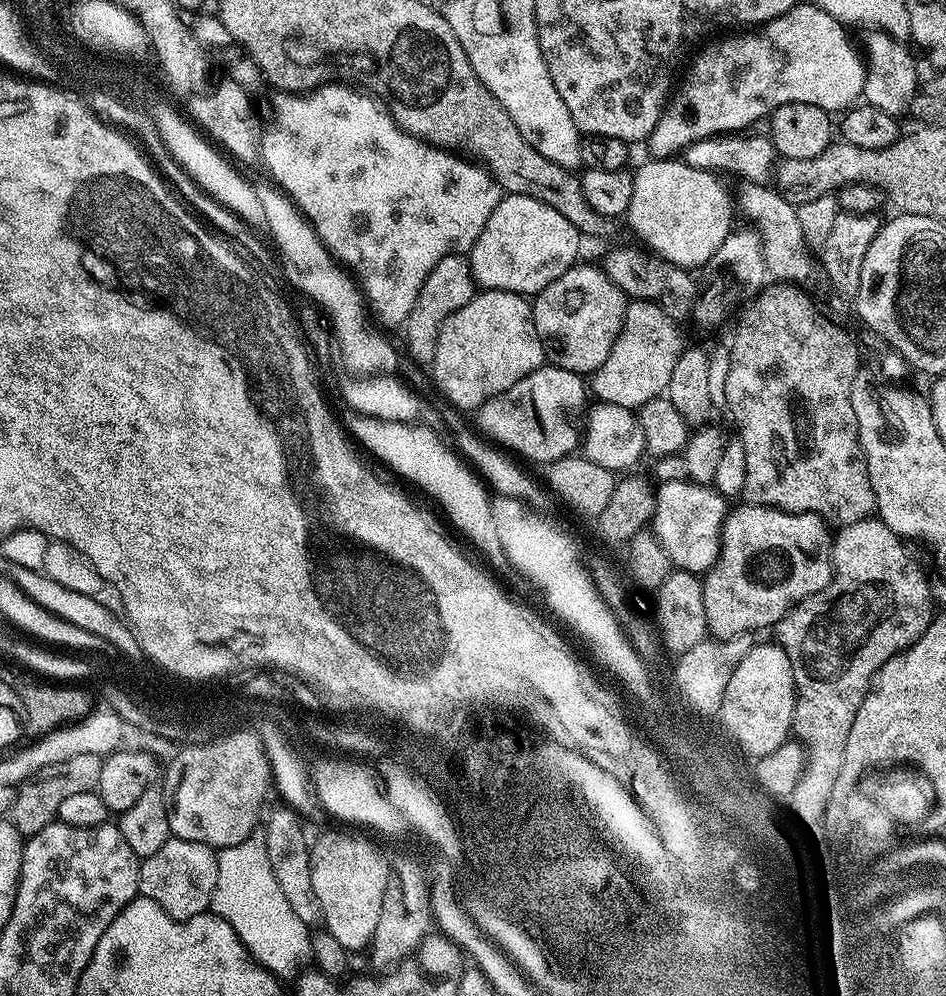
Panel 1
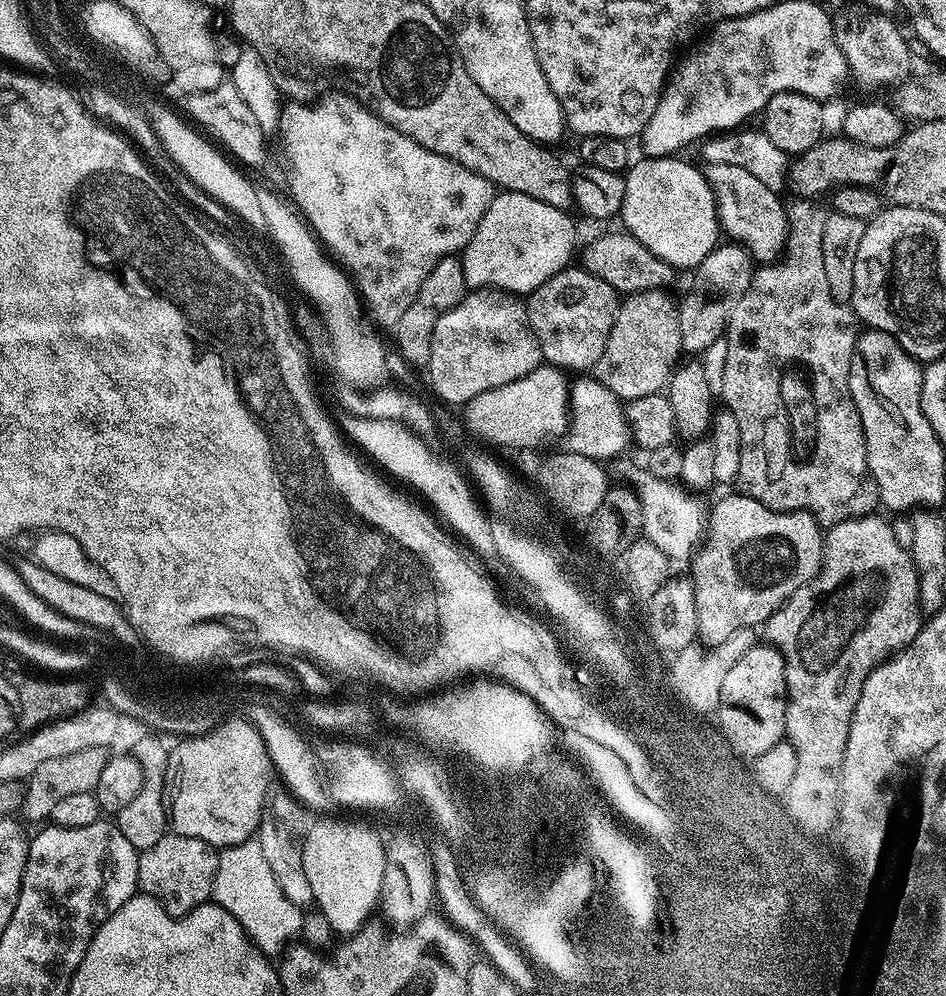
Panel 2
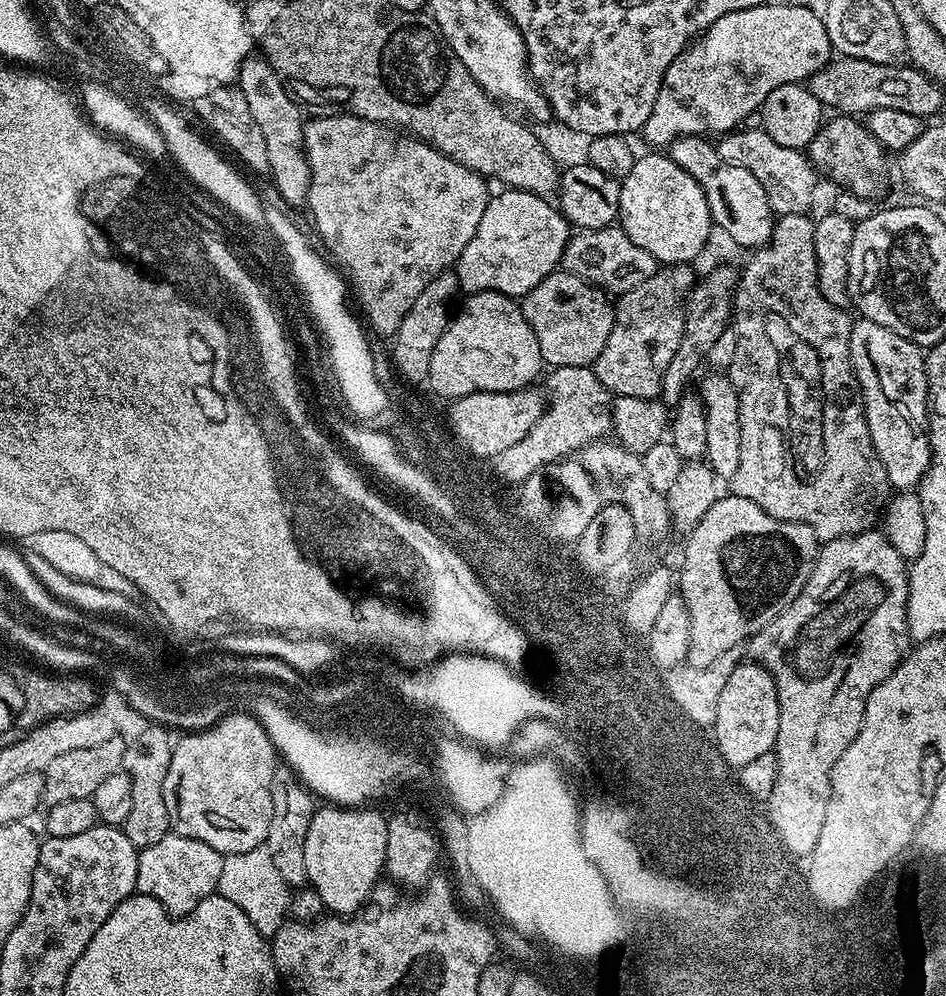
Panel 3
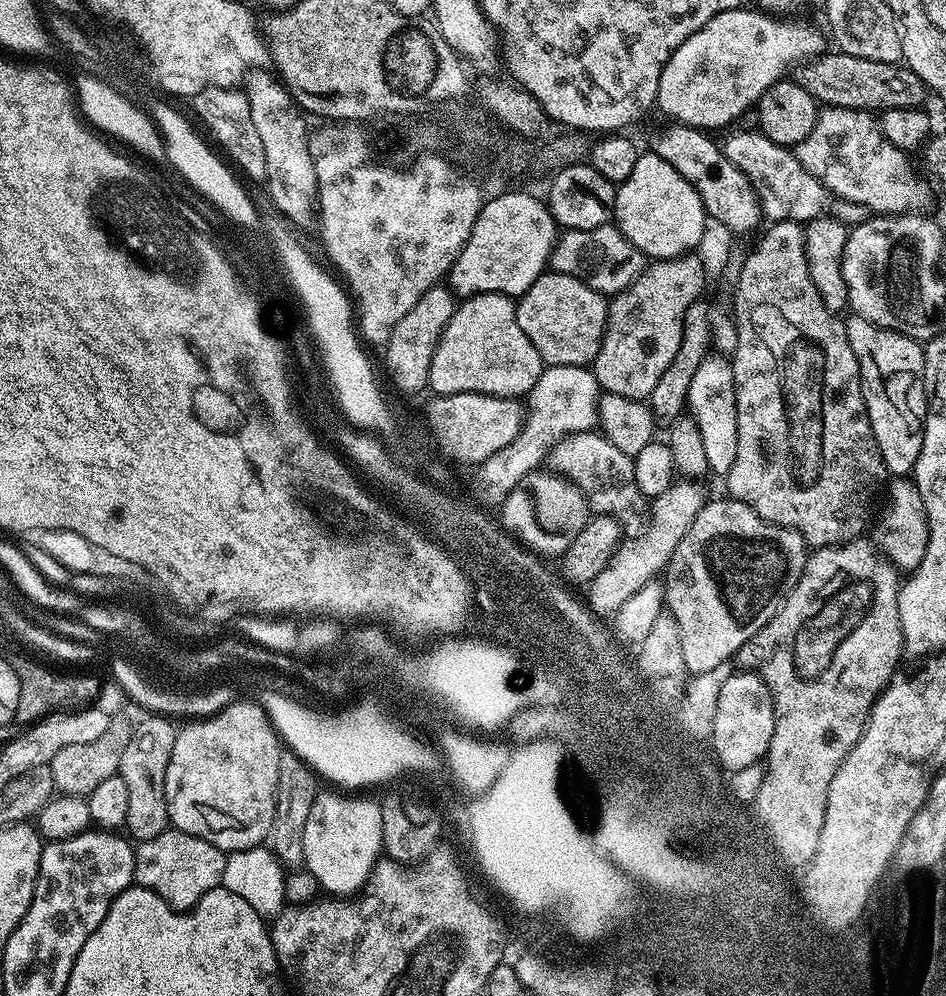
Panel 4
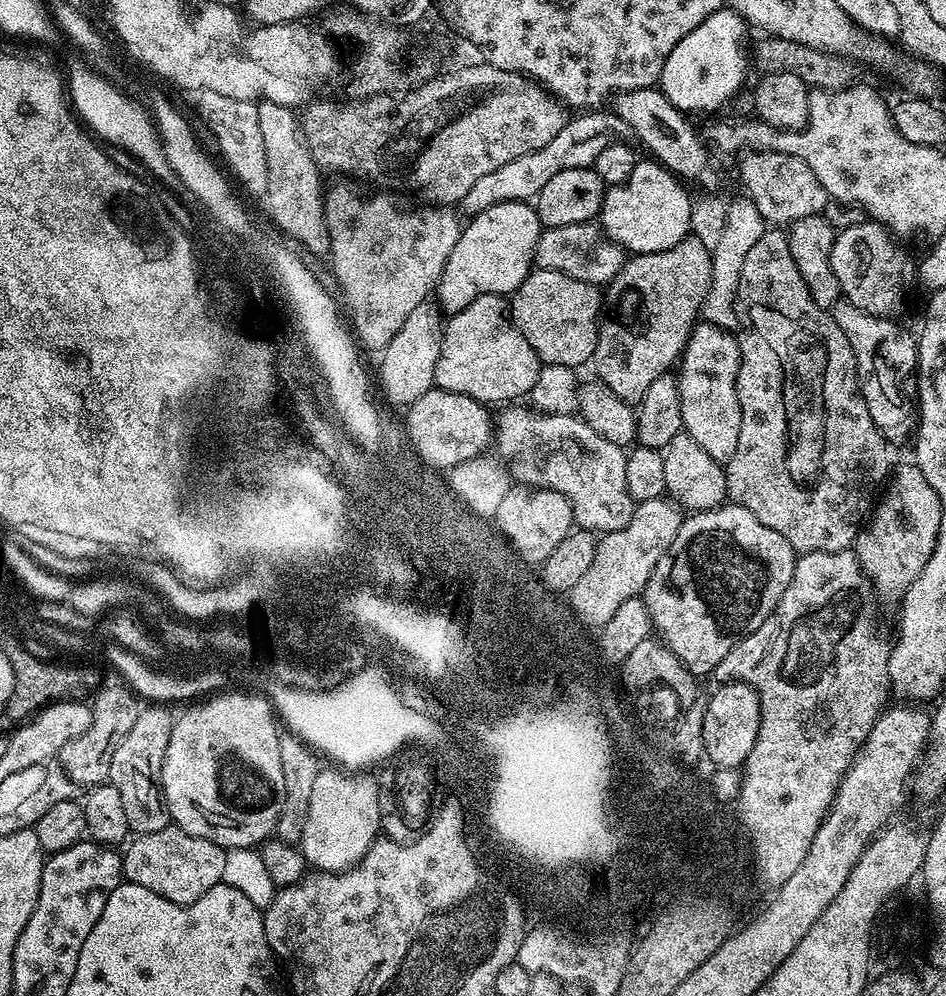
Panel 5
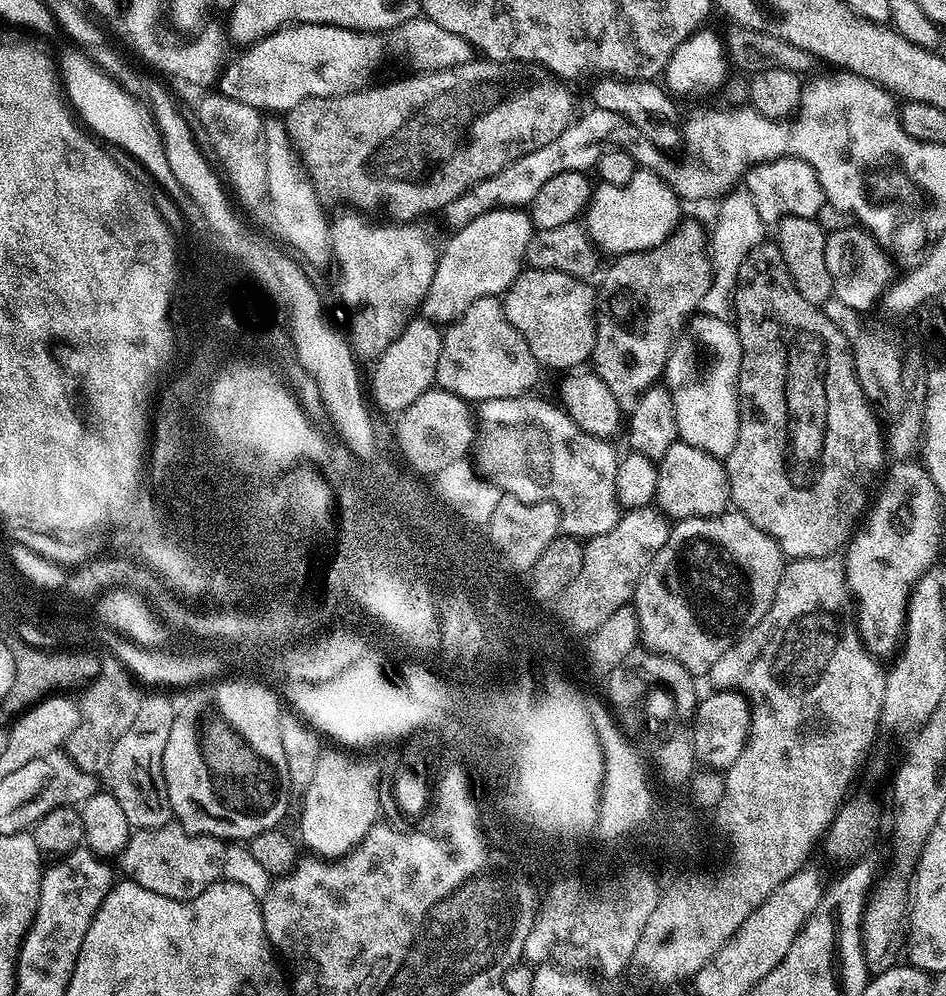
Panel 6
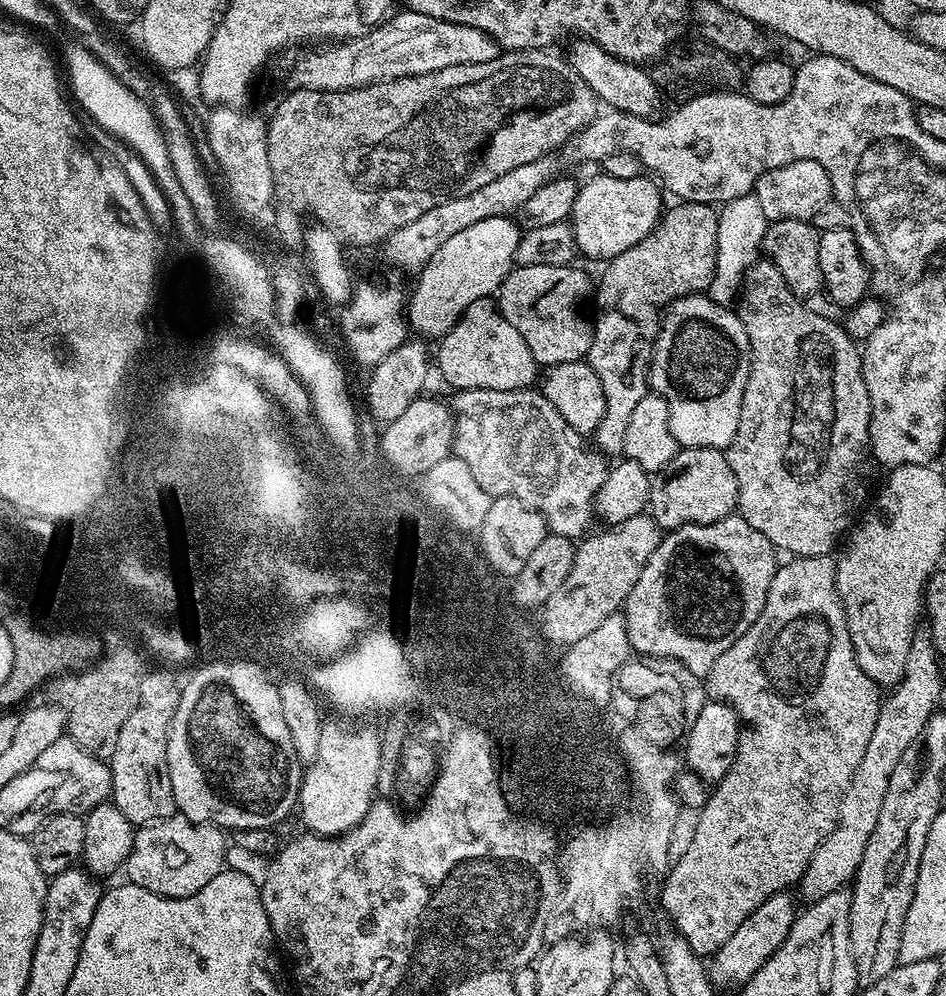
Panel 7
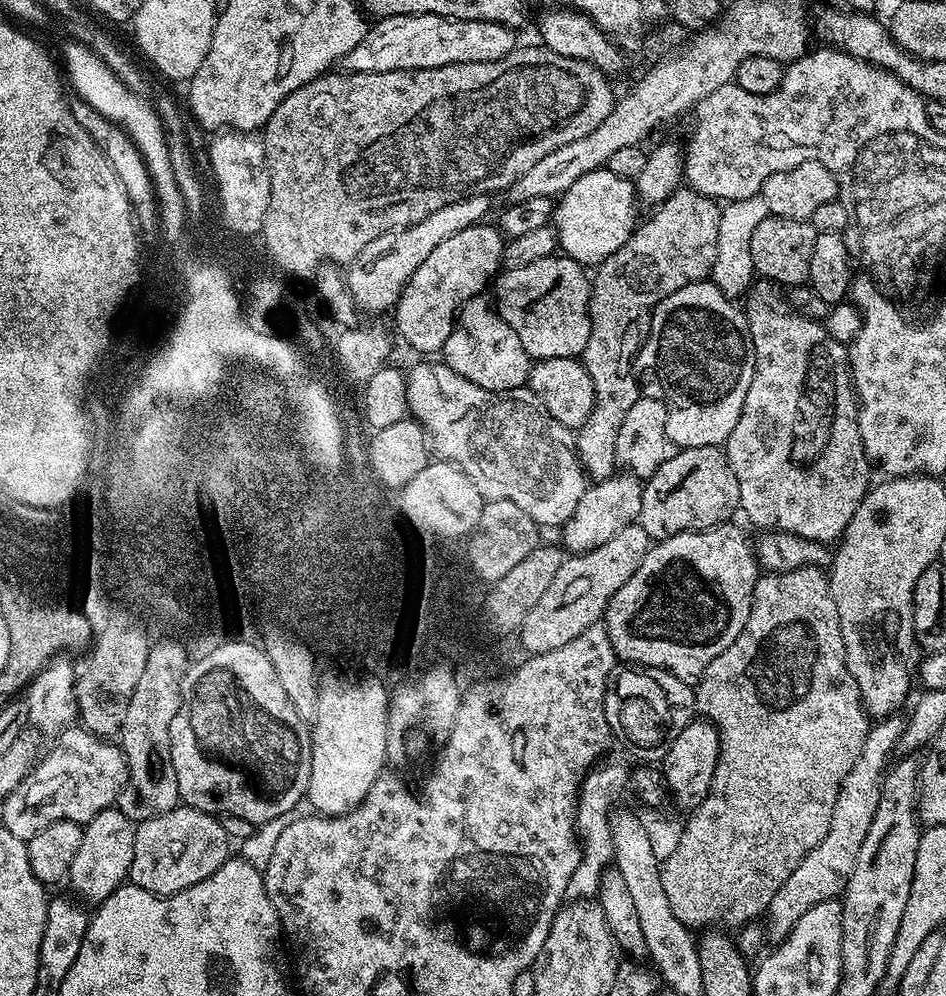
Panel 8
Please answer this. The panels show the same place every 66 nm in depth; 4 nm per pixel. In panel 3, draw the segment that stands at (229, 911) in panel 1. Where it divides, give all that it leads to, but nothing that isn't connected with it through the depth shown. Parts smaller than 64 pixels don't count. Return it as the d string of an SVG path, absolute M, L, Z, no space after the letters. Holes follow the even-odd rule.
M264 846L233 856L225 855L218 892L241 908L265 938L271 938L289 915L290 886L284 881L282 874L278 874L268 849Z

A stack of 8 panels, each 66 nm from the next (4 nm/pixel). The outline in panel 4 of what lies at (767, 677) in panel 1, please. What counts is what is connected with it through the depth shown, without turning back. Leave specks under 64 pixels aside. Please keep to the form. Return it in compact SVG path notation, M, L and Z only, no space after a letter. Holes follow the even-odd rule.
M733 671L718 690L717 712L712 735L716 740L716 756L729 773L743 773L751 764L759 765L768 755L770 738L774 734L774 706L766 682L754 672Z

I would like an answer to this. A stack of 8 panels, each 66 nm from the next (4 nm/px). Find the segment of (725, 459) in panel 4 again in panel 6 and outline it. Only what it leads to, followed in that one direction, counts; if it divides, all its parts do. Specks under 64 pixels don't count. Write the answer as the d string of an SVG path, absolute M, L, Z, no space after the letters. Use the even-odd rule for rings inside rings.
M696 314L679 329L664 363L662 384L676 407L676 430L683 443L721 458L734 450L740 425L736 387L743 353L740 336L728 320Z

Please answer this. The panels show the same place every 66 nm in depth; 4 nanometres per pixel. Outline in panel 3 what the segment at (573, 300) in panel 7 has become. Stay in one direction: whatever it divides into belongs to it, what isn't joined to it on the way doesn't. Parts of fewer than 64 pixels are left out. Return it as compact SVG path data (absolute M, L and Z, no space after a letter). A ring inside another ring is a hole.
M563 270L542 278L522 298L522 307L534 338L538 338L538 350L542 350L545 365L553 369L595 365L602 346L606 346L606 338L610 338L616 317L609 293Z

